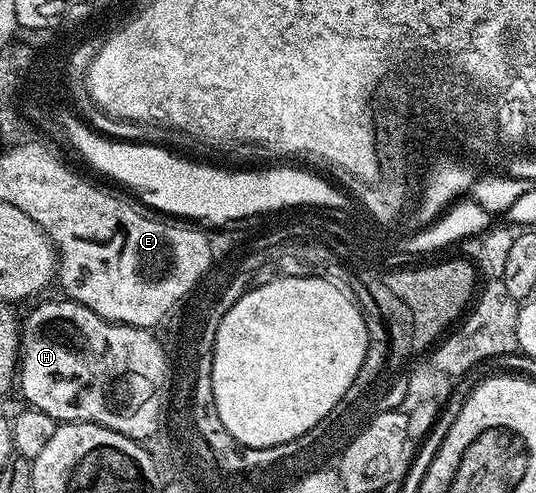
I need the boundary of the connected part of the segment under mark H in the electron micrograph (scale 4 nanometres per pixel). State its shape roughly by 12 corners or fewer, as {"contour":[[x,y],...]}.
{"contour":[[67,297],[23,316],[18,391],[157,434],[158,341]]}

